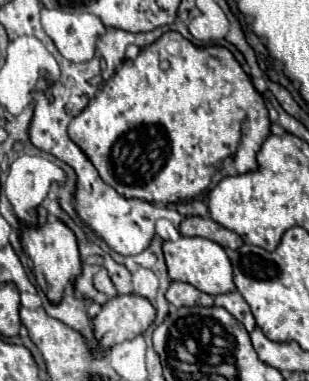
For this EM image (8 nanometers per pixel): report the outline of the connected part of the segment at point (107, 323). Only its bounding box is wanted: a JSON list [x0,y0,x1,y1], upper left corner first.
[94,295,156,351]

